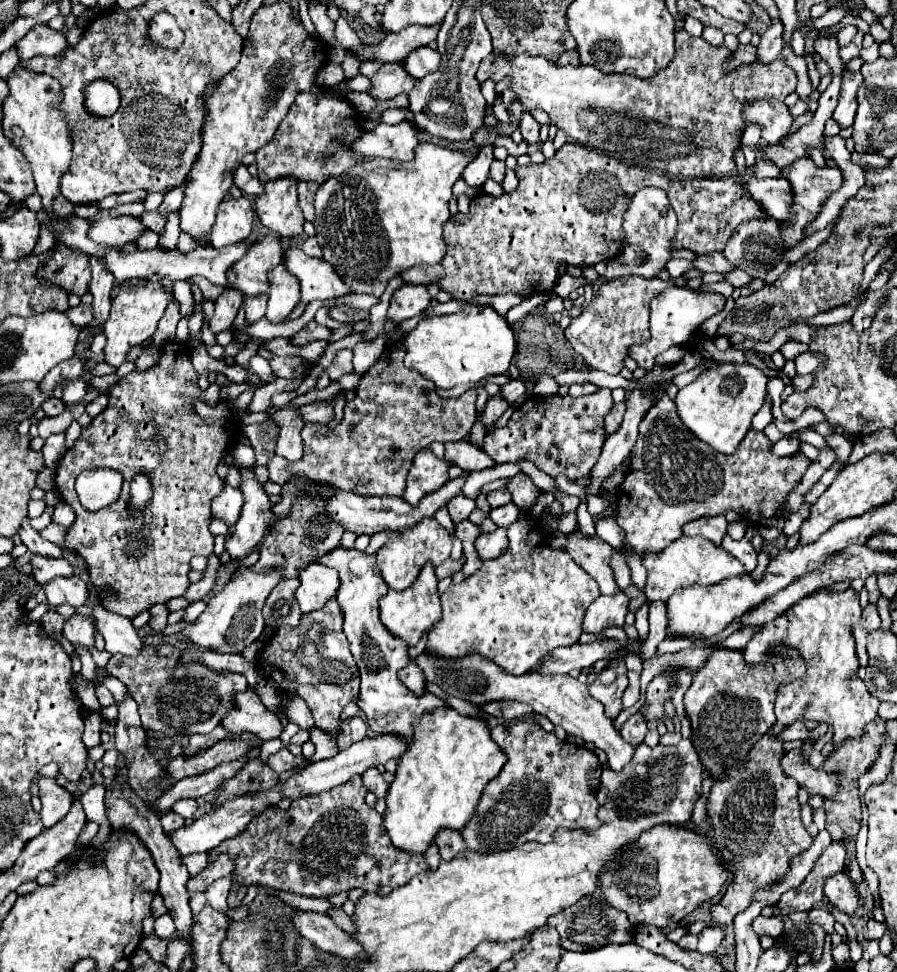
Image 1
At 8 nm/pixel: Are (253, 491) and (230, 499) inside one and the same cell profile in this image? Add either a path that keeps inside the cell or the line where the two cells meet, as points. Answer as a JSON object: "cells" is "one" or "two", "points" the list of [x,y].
{"cells":"two","points":[[234,527],[236,521],[239,519],[240,511],[242,511],[242,505],[244,504],[243,494],[241,494],[240,488],[238,486]]}

